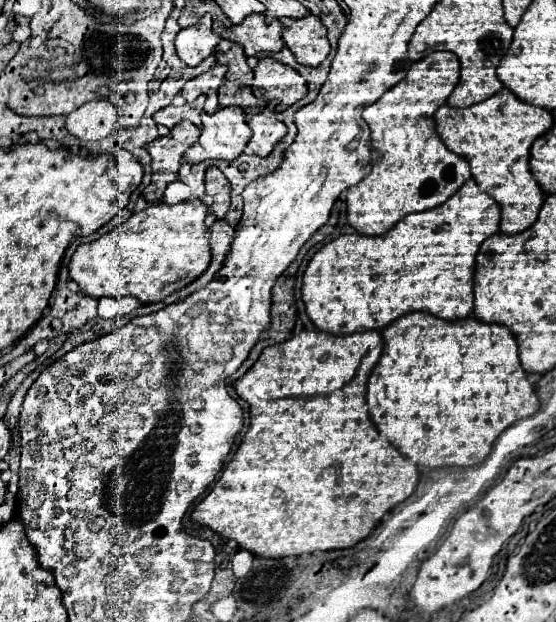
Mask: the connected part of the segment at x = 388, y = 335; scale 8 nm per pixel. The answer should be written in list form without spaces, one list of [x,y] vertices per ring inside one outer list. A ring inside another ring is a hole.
[[[411,312],[401,316],[399,320],[391,322],[387,328],[383,328],[381,332],[383,336],[383,352],[381,358],[377,362],[377,366],[373,368],[369,382],[367,382],[367,408],[369,408],[369,416],[373,420],[373,424],[377,426],[379,434],[383,440],[391,442],[405,458],[409,458],[413,464],[421,466],[421,468],[443,468],[443,466],[475,466],[479,462],[483,462],[491,448],[493,442],[497,440],[497,436],[509,428],[511,424],[515,424],[521,418],[527,418],[531,414],[535,414],[539,410],[539,400],[535,394],[533,384],[527,380],[525,370],[521,368],[519,362],[519,348],[517,348],[517,340],[515,336],[507,330],[507,326],[501,324],[483,324],[475,318],[463,318],[463,320],[455,320],[455,322],[447,322],[441,318],[431,318],[431,314],[423,314],[423,312]]]

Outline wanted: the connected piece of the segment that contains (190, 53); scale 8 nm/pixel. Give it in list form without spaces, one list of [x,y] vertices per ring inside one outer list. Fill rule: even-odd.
[[[193,26],[193,28],[185,28],[177,34],[175,50],[177,50],[177,56],[187,66],[197,66],[209,54],[215,52],[215,46],[219,44],[219,40],[221,40],[221,36],[215,34],[213,30]]]

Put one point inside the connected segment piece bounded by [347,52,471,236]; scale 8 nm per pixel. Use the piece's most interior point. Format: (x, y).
(413, 170)

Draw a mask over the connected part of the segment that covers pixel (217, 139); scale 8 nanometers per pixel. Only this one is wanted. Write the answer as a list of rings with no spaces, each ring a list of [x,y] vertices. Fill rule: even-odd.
[[[221,108],[215,114],[201,114],[203,128],[199,140],[185,152],[189,164],[203,160],[235,160],[251,140],[251,128],[241,108]]]

